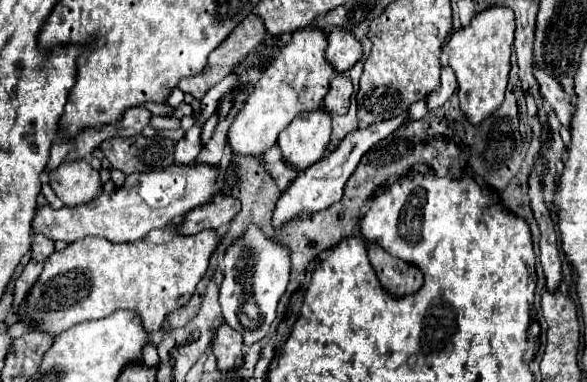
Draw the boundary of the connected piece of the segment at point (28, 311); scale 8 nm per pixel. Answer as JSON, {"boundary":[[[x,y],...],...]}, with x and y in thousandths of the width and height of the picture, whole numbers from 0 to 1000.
{"boundary":[[[300,594],[256,605],[245,626],[225,636],[187,636],[170,620],[133,626],[75,683],[72,720],[48,762],[31,825],[55,846],[55,866],[82,866],[92,882],[129,846],[218,809],[239,825],[249,872],[269,866],[283,825],[317,798],[330,772],[371,636],[375,615],[368,605],[313,620],[300,610]]]}

